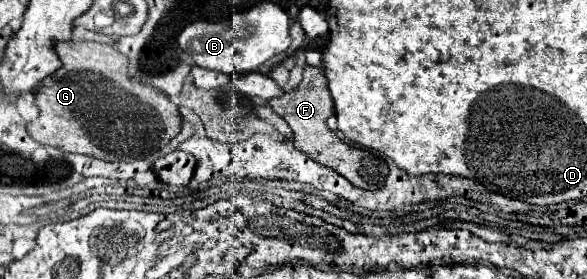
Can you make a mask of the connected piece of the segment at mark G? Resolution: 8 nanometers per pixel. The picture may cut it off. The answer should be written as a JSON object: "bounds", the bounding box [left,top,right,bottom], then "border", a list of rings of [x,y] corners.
{"bounds":[26,41,182,161],"border":[[[58,41],[56,55],[62,61],[62,67],[52,73],[36,89],[34,103],[40,109],[38,119],[26,125],[30,137],[42,145],[50,145],[70,153],[82,153],[104,161],[134,161],[148,157],[160,147],[168,145],[172,137],[176,137],[182,129],[182,115],[176,105],[172,105],[160,91],[140,81],[128,77],[128,59],[120,55],[110,45],[94,43],[94,41]]]}

